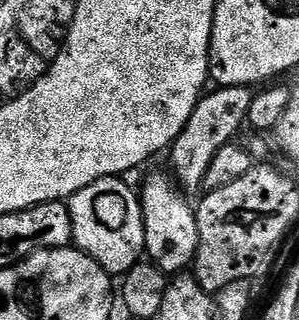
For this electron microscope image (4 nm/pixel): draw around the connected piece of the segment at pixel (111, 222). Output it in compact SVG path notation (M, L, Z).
M108 176L79 190L68 201L73 227L73 244L86 254L110 277L121 278L145 256L145 223L141 197L125 185L124 179Z

